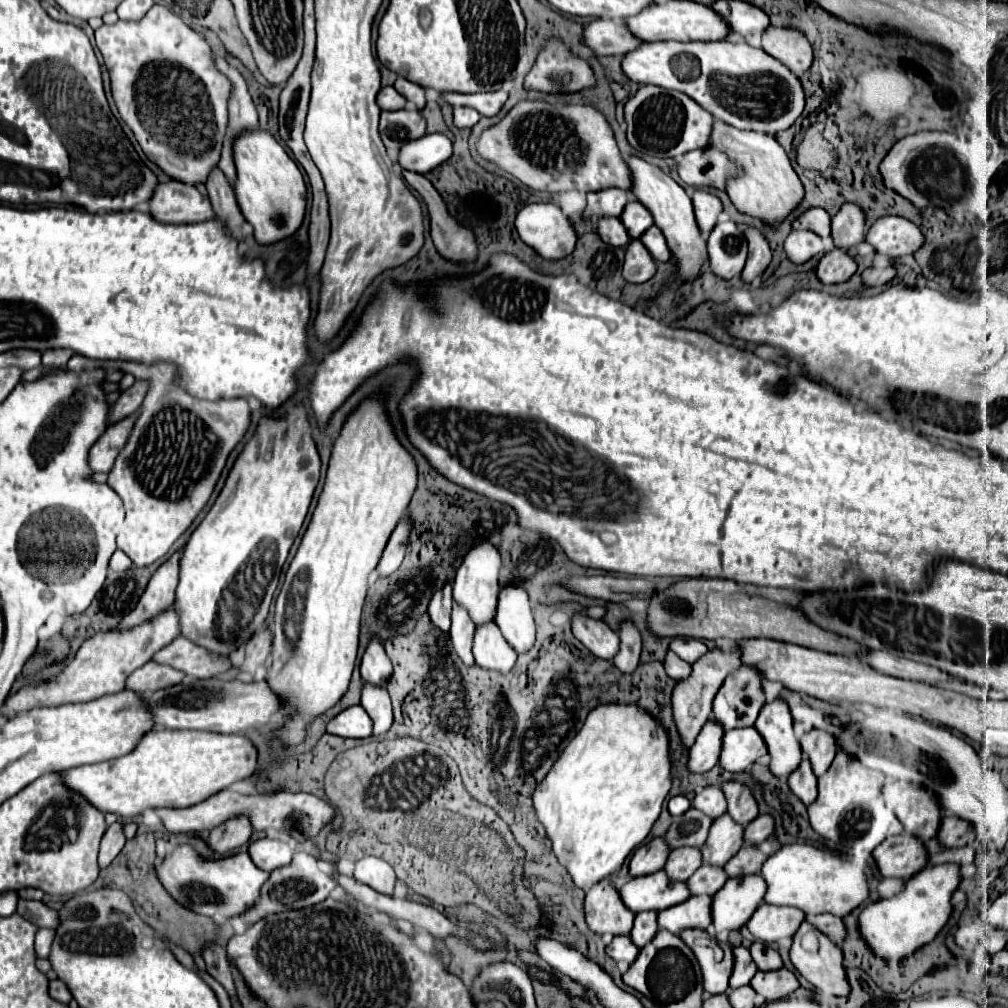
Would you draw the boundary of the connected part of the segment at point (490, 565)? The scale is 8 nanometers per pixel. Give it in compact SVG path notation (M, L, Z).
M484 543L484 547L472 547L472 551L464 557L460 569L456 571L456 579L452 585L454 603L468 611L476 627L482 627L496 617L496 605L498 605L498 593L500 593L498 569L500 569L500 553L496 551L496 547Z

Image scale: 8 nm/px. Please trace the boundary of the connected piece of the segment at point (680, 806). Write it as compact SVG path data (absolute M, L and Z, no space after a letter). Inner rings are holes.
M676 795L676 797L672 797L670 801L668 801L668 811L670 811L670 815L682 815L684 811L688 811L690 809L690 801L686 799L686 797L682 797L682 795Z

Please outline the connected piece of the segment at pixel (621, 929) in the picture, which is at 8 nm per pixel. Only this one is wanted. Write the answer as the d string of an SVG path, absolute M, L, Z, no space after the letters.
M608 879L586 893L584 911L586 925L596 935L628 935L632 929L634 915L624 907L624 903L620 903L620 895Z

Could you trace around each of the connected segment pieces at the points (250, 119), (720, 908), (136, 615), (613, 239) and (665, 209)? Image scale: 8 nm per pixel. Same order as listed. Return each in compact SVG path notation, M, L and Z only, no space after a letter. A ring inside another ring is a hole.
M212 51L212 61L214 61L214 67L222 75L226 75L230 79L230 83L232 83L232 93L230 93L230 99L228 99L229 123L223 143L222 155L220 155L220 163L218 163L218 167L228 175L228 181L232 183L232 179L236 179L234 171L232 171L232 141L240 131L256 127L258 125L258 115L256 115L256 107L252 103L252 97L248 93L246 81L238 73L238 69L228 65L226 59L216 55L214 51Z
M750 875L748 879L728 879L712 897L712 925L716 931L738 931L748 923L764 897L764 879Z
M182 549L168 557L160 569L152 575L144 595L140 597L140 603L118 623L118 631L134 629L146 621L152 621L156 615L166 611L172 605L176 583L178 583L178 561L180 561Z
M600 217L596 221L596 229L598 229L600 239L614 247L626 247L626 243L630 239L618 217Z
M628 155L624 161L626 161L626 165L630 169L630 177L632 177L632 189L630 191L652 213L656 227L662 229L662 233L668 241L668 247L680 265L680 277L682 279L696 279L700 275L700 269L702 269L702 263L706 257L706 241L700 237L700 229L694 221L690 197L660 167L646 163L644 159L640 159L636 155Z

